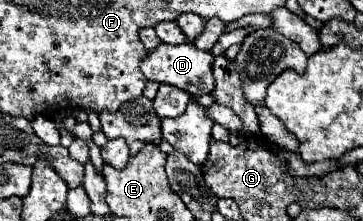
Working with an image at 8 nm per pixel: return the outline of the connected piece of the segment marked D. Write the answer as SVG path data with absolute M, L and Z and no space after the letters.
M162 43L156 51L148 53L148 57L142 61L140 69L146 75L146 79L156 81L156 83L166 83L172 87L178 87L192 97L212 93L214 87L214 77L212 77L212 61L214 55L210 51L200 51L192 43L182 43L182 45L166 45Z

